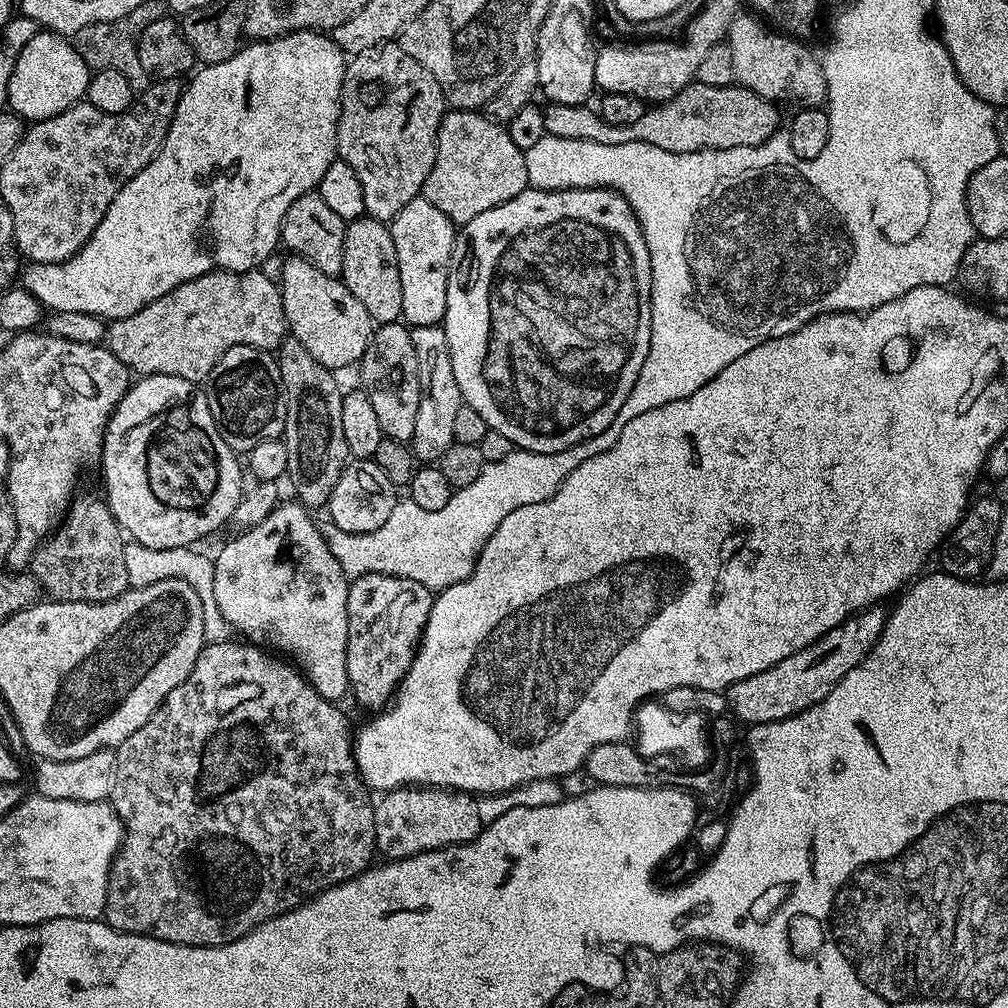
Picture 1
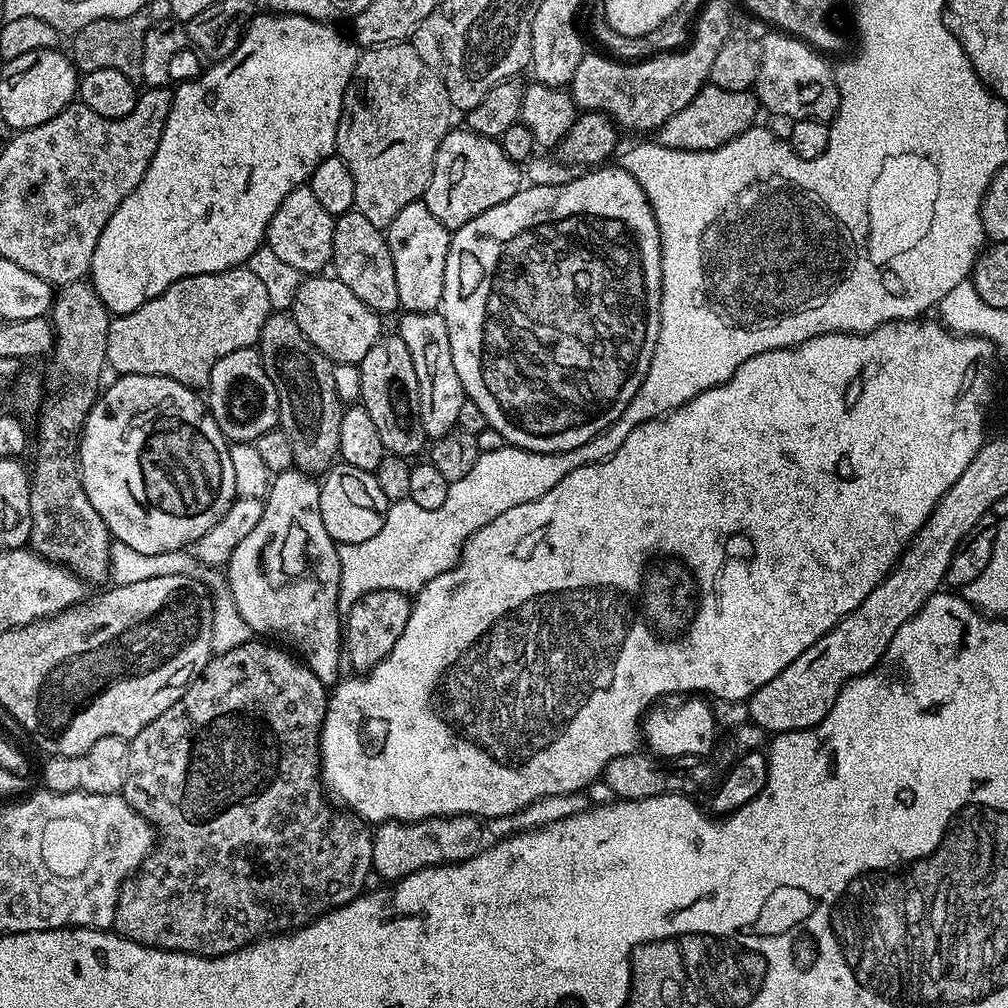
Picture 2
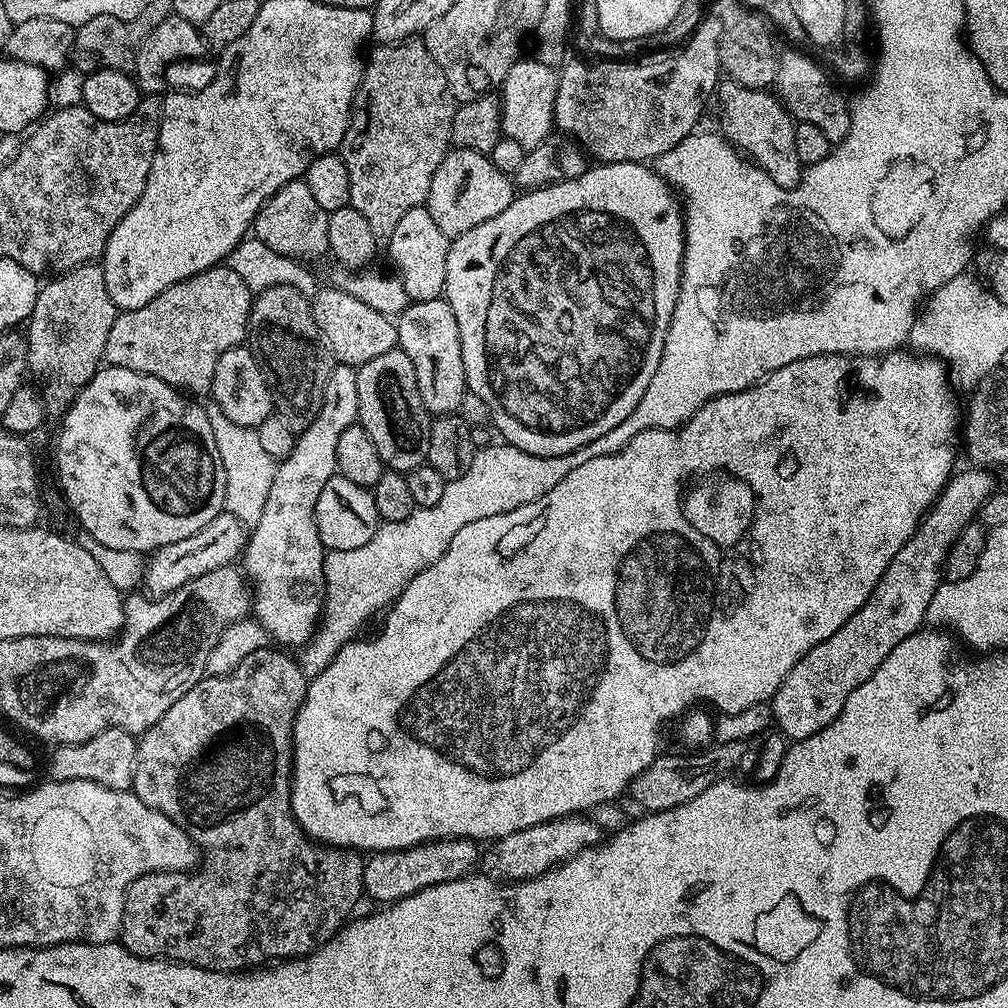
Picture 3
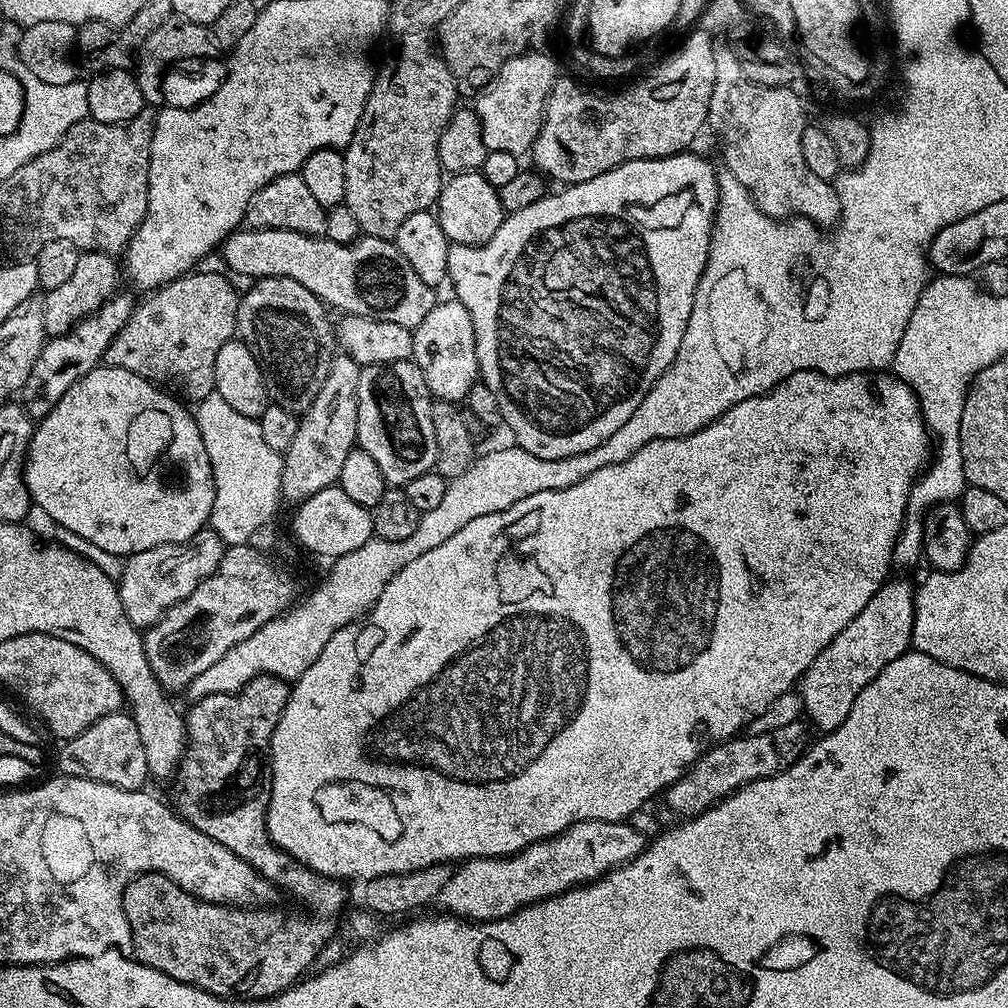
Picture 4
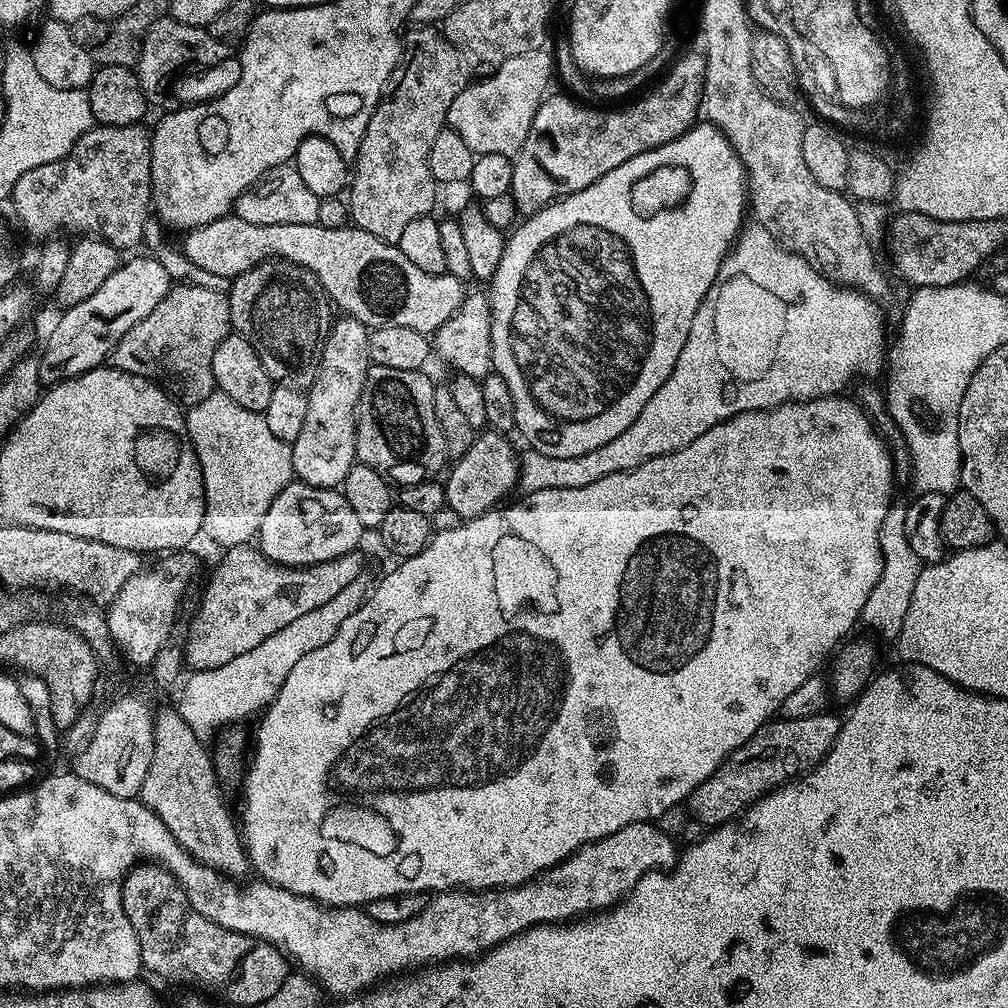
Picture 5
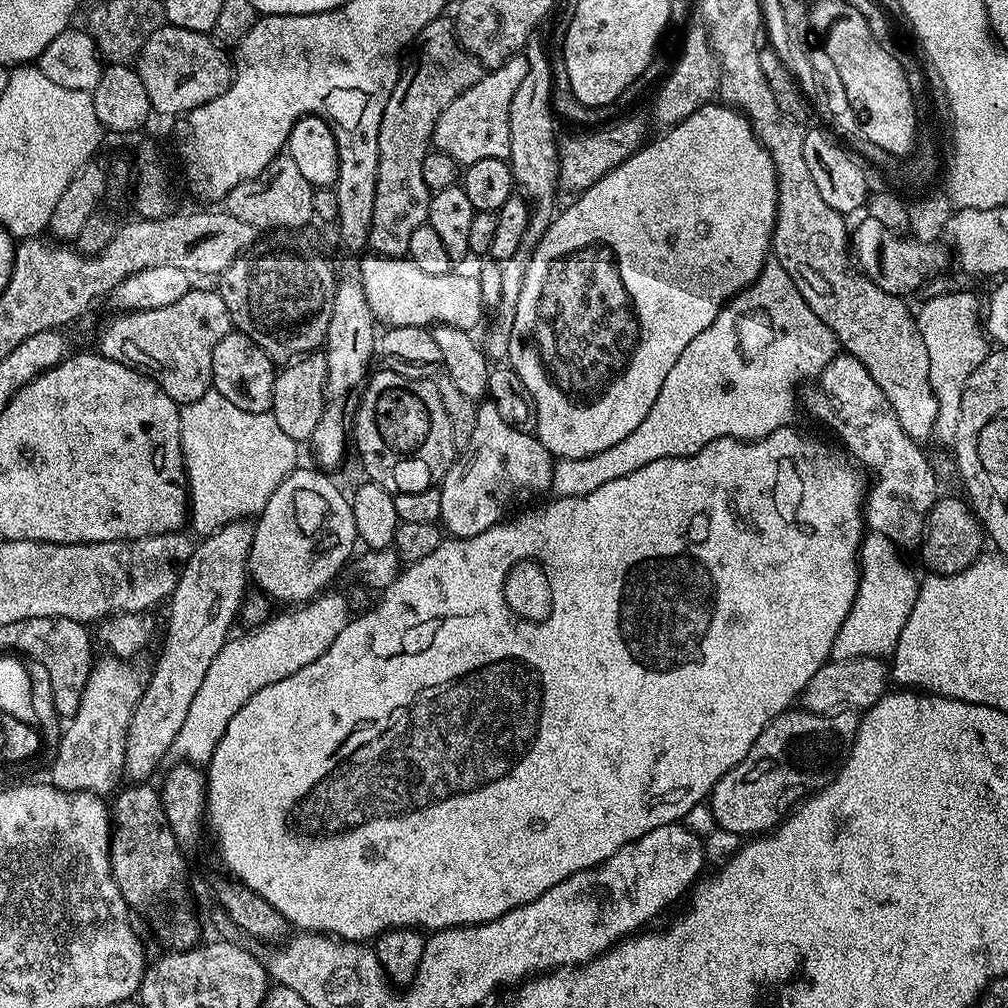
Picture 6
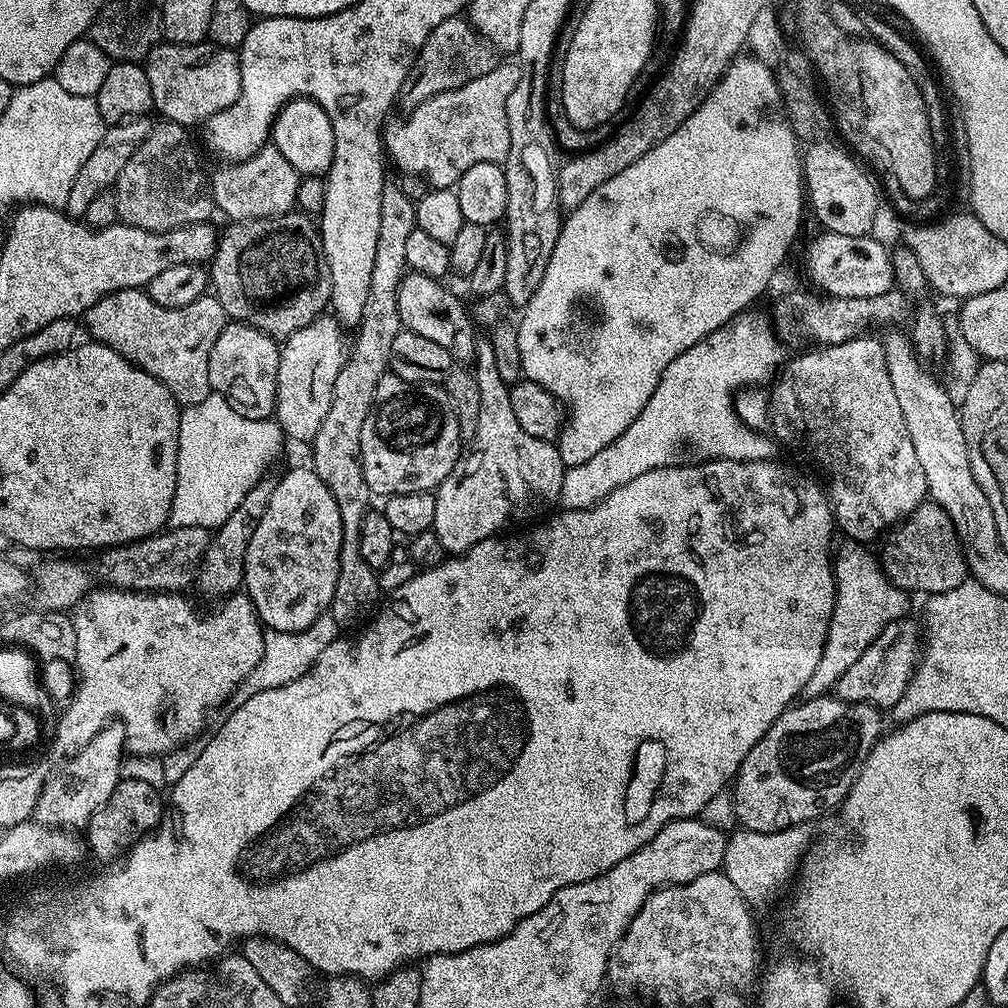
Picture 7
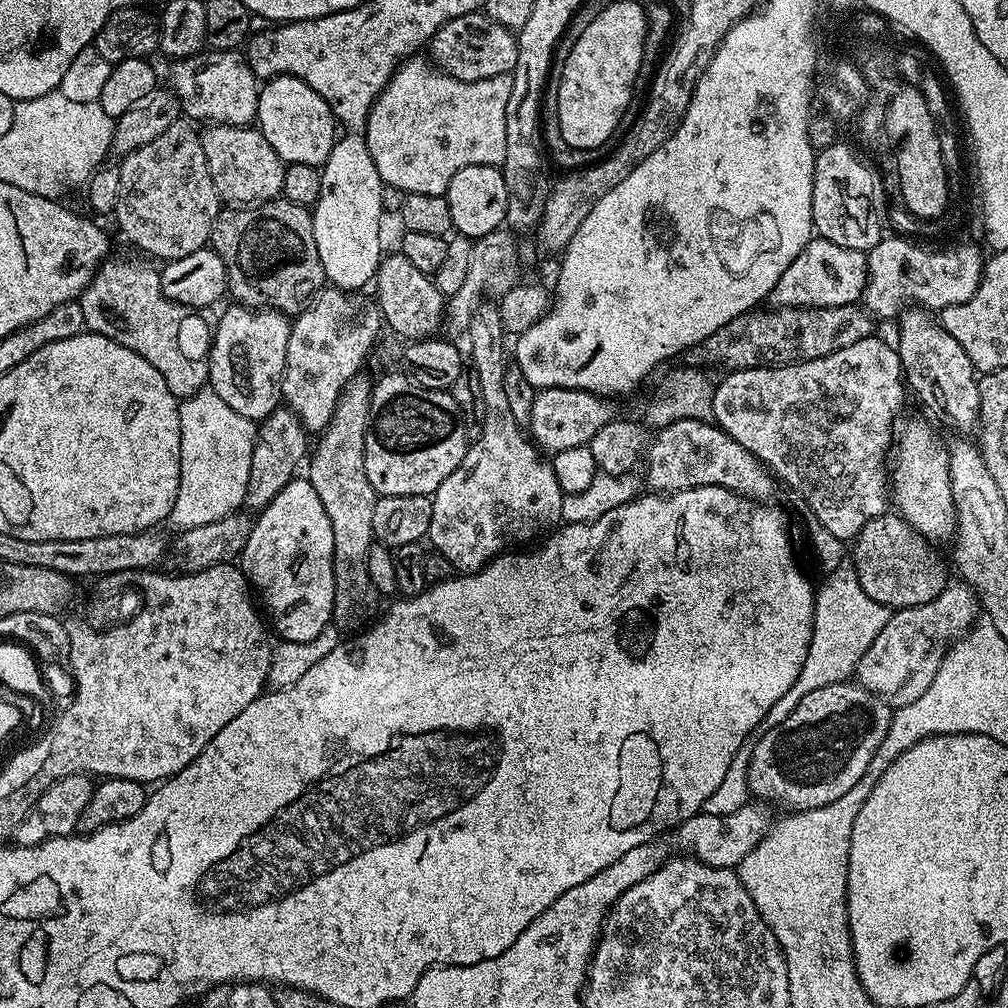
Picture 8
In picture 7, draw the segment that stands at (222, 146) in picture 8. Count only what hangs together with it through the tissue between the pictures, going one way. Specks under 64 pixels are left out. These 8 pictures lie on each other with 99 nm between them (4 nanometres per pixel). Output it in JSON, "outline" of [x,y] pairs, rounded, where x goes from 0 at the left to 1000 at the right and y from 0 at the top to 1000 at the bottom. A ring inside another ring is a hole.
{"outline":[[[263,145],[248,157],[223,162],[208,175],[208,193],[211,203],[218,206],[227,215],[227,219],[255,218],[278,214],[294,206],[294,193],[299,181],[299,174],[284,161],[280,149],[273,145]]]}

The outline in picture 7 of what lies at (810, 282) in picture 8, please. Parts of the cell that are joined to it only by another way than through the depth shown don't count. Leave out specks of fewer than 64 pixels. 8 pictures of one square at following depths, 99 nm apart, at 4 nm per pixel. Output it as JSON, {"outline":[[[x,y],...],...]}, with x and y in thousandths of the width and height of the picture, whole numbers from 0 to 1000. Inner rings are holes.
{"outline":[[[820,228],[813,232],[814,234],[802,246],[802,274],[807,287],[831,296],[867,296],[887,285],[885,255],[864,232],[844,234]]]}

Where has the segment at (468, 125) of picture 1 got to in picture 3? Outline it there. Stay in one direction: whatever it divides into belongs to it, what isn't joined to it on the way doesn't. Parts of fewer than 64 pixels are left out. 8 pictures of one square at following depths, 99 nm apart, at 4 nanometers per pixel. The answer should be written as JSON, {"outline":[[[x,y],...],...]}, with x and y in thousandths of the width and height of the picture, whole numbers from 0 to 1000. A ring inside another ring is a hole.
{"outline":[[[452,145],[440,154],[427,181],[423,205],[435,228],[451,236],[470,228],[470,224],[478,220],[486,220],[486,216],[494,216],[494,212],[498,212],[498,208],[502,208],[510,196],[508,187],[510,183],[505,172],[494,169],[487,154]]]}

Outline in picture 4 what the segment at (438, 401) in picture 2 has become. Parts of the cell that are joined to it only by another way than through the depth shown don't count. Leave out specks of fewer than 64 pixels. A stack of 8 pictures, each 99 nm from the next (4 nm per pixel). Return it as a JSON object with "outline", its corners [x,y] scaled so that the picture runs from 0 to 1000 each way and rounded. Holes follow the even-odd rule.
{"outline":[[[451,296],[438,297],[425,312],[408,326],[409,356],[419,367],[419,375],[423,375],[423,383],[427,392],[434,397],[447,397],[449,399],[463,398],[466,387],[476,377],[476,364],[472,354],[472,344],[468,334],[468,320],[462,304]]]}

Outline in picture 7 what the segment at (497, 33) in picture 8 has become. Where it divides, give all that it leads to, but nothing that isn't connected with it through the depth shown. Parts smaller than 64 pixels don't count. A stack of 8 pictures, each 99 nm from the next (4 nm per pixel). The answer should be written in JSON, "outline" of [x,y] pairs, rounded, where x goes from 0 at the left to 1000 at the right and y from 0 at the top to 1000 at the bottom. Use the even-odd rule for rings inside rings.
{"outline":[[[459,15],[447,16],[442,18],[442,22],[435,22],[427,38],[423,38],[423,42],[417,47],[413,59],[409,62],[409,67],[405,70],[399,92],[399,103],[401,99],[402,108],[414,107],[416,103],[423,101],[436,91],[453,87],[463,79],[486,73],[486,69],[490,69],[494,63],[494,57],[491,55],[493,56],[493,53],[488,45]]]}

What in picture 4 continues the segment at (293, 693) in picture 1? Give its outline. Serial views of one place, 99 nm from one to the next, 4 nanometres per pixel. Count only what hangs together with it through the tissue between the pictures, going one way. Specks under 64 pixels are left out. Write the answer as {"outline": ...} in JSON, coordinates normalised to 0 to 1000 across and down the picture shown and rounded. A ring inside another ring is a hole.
{"outline":[[[263,669],[253,671],[236,687],[208,688],[193,695],[189,699],[191,702],[185,706],[185,741],[174,771],[179,787],[175,790],[173,802],[200,827],[215,833],[224,839],[224,843],[242,854],[257,872],[259,869],[275,877],[296,896],[303,897],[306,909],[289,909],[286,905],[273,905],[270,901],[250,901],[245,905],[242,899],[197,893],[178,881],[168,869],[158,867],[140,867],[130,873],[123,884],[123,906],[131,928],[130,947],[153,962],[169,966],[171,970],[196,978],[213,988],[226,988],[229,980],[242,972],[246,979],[245,987],[252,992],[261,992],[263,988],[281,984],[295,975],[307,963],[305,960],[316,950],[317,943],[324,938],[330,916],[336,911],[345,893],[336,872],[309,865],[287,845],[275,841],[266,823],[268,774],[264,769],[264,755],[268,750],[270,729],[282,708],[287,688],[285,674]]]}

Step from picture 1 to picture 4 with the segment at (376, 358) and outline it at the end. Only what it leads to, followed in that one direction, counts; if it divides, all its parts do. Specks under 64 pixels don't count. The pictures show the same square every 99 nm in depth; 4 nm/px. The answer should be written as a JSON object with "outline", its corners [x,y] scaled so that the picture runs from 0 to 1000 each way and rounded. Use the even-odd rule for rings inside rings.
{"outline":[[[412,357],[363,361],[355,375],[355,423],[353,440],[375,458],[382,477],[389,482],[406,480],[415,470],[433,463],[433,439],[429,418],[430,394]]]}

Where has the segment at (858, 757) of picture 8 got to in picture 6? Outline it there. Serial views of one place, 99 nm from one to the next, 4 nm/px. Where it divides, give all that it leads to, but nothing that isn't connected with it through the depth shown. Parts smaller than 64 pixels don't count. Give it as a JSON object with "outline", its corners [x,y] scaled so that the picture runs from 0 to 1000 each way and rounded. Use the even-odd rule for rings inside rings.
{"outline":[[[783,704],[769,710],[744,740],[744,748],[706,781],[704,801],[710,820],[735,831],[767,824],[795,795],[825,777],[841,751],[852,719],[849,706],[816,710]]]}

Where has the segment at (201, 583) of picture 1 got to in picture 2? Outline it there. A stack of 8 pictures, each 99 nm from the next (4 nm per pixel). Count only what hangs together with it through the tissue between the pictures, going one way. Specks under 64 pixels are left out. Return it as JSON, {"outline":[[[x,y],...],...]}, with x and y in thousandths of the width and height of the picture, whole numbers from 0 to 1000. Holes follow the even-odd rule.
{"outline":[[[112,539],[109,542],[109,558],[107,559],[109,575],[112,580],[129,577],[145,577],[145,573],[161,573],[162,571],[191,571],[200,576],[210,594],[210,616],[208,617],[208,641],[215,651],[224,649],[224,645],[232,645],[236,641],[251,634],[252,628],[244,621],[244,613],[236,609],[236,597],[232,597],[232,589],[226,580],[225,570],[217,563],[199,560],[189,547],[180,546],[165,550],[141,550],[124,540]]]}

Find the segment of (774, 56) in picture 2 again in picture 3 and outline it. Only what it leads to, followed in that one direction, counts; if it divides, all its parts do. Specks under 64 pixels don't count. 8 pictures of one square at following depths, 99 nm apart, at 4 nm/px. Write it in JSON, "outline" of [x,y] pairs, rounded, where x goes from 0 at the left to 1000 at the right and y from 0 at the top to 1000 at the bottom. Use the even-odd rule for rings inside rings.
{"outline":[[[784,50],[773,55],[768,80],[771,96],[789,120],[812,125],[821,140],[833,142],[842,131],[844,104],[823,81],[820,73],[802,58],[804,56],[794,52]]]}

